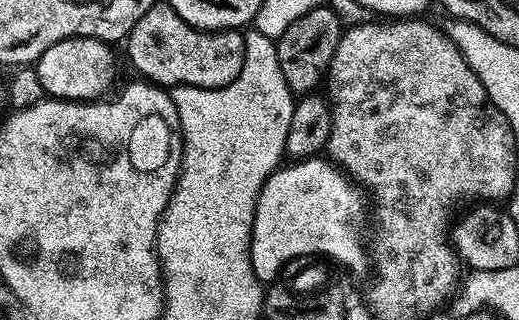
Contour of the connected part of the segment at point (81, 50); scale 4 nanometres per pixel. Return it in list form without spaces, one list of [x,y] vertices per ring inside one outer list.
[[[65,39],[52,49],[48,49],[36,61],[40,85],[47,96],[55,99],[65,99],[67,101],[94,101],[110,87],[110,82],[114,79],[114,55],[109,46],[95,39]]]

